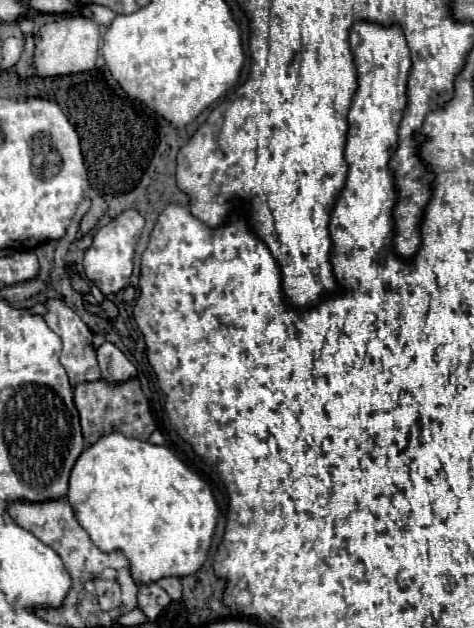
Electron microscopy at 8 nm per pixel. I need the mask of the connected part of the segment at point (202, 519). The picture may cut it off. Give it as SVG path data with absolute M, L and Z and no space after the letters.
M109 433L101 437L97 445L91 445L81 453L71 471L67 501L71 503L79 525L103 553L123 551L131 561L131 573L139 585L157 583L163 577L185 577L199 571L207 559L219 513L210 486L177 459L171 449L125 437L123 433Z

